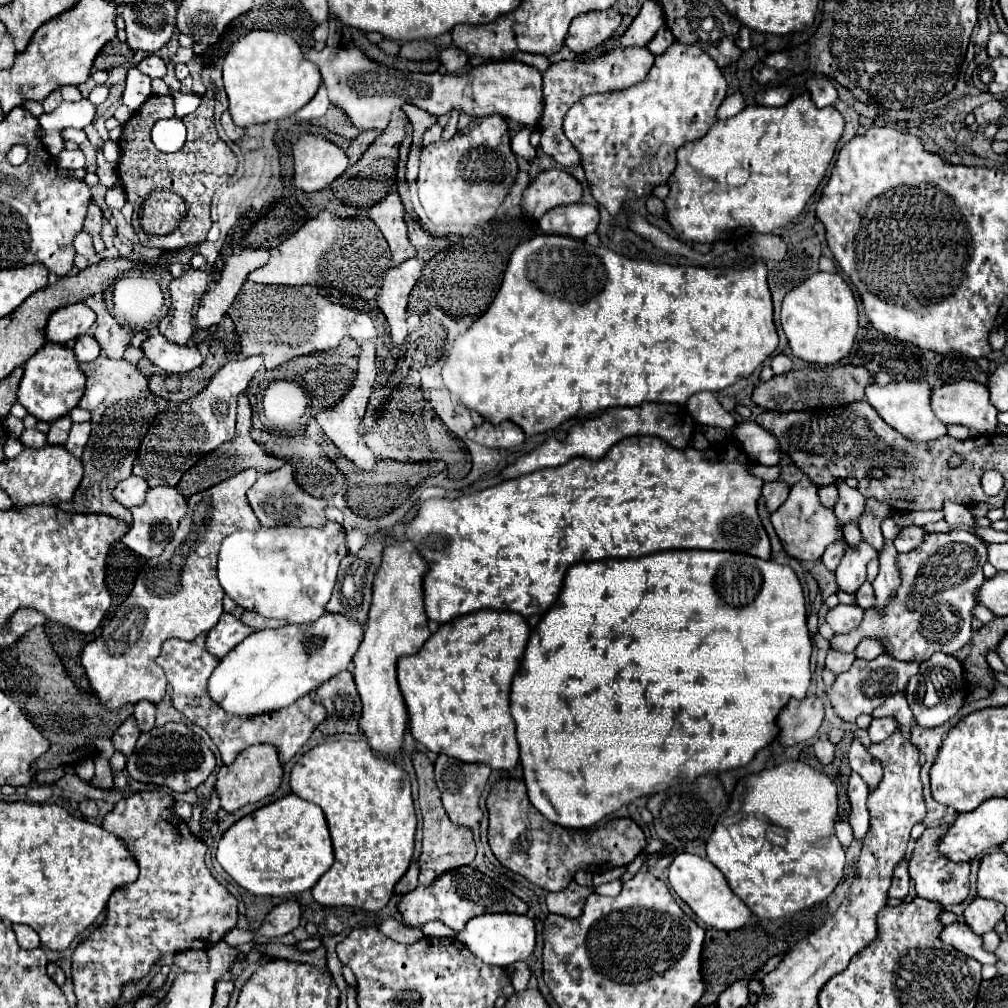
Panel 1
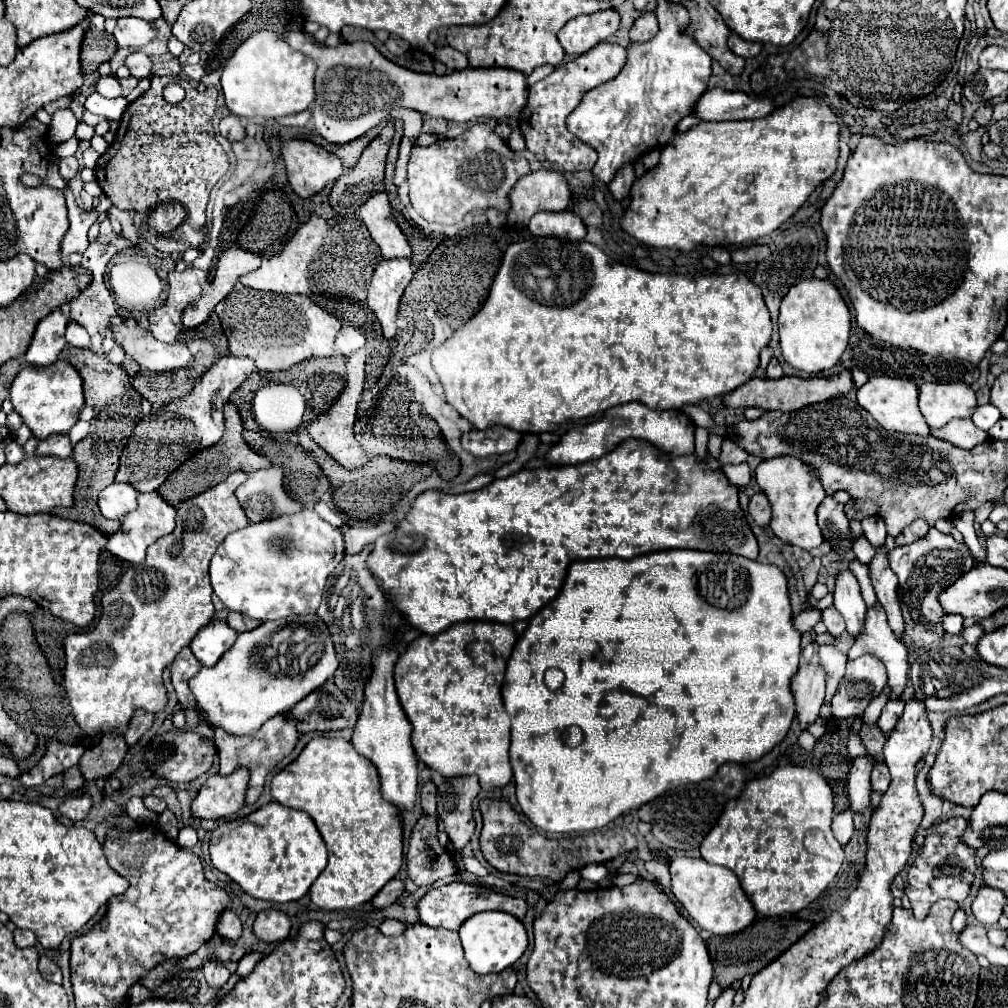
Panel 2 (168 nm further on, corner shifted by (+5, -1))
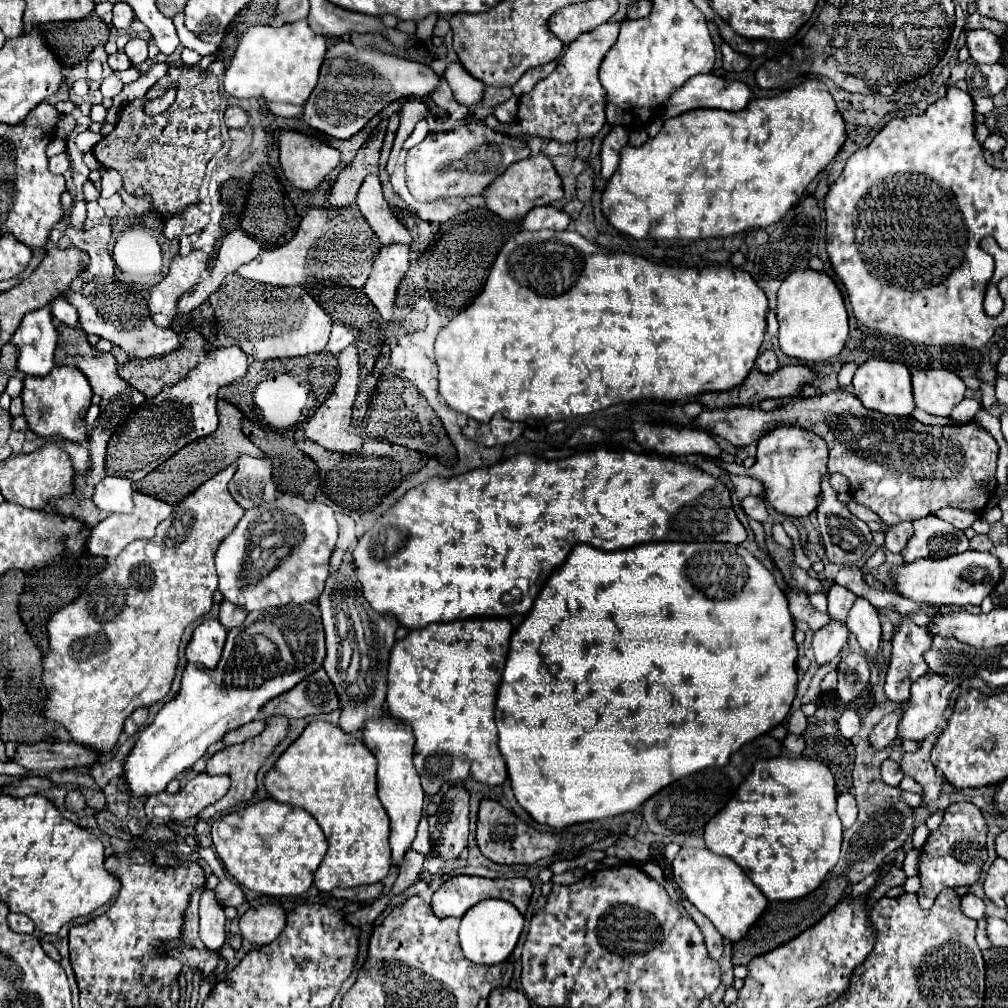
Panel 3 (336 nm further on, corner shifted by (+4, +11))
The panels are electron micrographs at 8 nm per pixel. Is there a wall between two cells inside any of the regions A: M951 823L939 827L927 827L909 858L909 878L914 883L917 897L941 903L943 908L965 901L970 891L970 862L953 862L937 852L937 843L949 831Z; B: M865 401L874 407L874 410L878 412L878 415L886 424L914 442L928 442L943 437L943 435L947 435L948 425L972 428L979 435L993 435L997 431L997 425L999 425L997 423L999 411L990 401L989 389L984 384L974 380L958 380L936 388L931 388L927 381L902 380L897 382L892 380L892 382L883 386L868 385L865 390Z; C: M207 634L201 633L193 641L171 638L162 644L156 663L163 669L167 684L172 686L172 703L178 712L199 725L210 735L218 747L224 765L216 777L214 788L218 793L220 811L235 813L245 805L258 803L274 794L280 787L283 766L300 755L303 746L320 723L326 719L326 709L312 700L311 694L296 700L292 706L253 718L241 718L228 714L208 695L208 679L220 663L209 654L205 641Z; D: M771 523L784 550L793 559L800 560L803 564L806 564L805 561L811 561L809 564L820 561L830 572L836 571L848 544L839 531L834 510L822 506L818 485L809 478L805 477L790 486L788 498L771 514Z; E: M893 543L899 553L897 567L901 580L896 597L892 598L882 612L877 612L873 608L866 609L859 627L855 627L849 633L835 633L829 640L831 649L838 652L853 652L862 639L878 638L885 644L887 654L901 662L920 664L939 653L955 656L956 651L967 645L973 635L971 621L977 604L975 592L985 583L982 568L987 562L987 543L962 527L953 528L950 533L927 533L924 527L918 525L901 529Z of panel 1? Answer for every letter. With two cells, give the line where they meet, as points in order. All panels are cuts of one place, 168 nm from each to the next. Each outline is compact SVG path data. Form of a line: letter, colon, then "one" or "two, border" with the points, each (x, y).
A: one
B: two, border (931, 388), (929, 406), (933, 414), (947, 425)
C: two, border (224, 764), (230, 763), (251, 744), (267, 743), (275, 748), (279, 763), (282, 766)
D: two, border (842, 537), (834, 541), (821, 554), (820, 560)
E: two, border (927, 533), (917, 546), (911, 550), (899, 553)

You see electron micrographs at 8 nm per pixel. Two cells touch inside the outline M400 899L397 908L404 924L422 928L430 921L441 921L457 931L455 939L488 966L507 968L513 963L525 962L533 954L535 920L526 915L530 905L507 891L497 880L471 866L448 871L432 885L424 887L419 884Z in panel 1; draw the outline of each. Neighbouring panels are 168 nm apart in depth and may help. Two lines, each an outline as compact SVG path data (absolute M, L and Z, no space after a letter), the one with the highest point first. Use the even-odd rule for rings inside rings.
M471 866L458 867L442 875L429 886L417 885L414 891L401 895L397 905L399 917L403 923L411 927L422 928L430 921L441 921L453 931L460 932L470 919L478 915L491 913L526 914L530 907L523 899L519 899L507 891L500 882L483 875Z
M491 913L470 919L455 937L465 945L477 959L488 966L505 967L525 962L533 954L536 943L535 920L529 915L516 913Z

